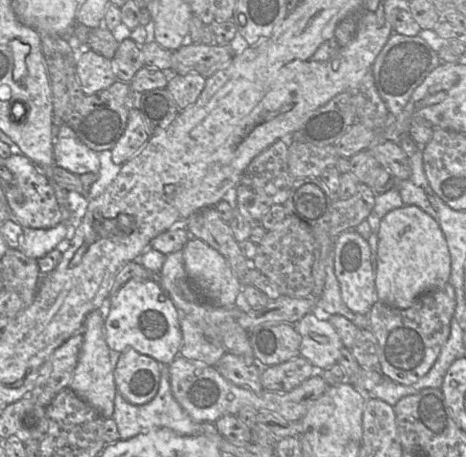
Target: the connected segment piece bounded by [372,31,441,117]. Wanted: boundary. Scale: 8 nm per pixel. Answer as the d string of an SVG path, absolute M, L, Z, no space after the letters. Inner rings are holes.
M393 31L372 66L376 88L391 116L402 112L413 91L440 64L438 53L420 35L406 36Z

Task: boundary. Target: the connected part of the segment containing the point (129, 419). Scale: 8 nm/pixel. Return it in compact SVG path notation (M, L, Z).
M160 364L160 372L161 376L158 391L147 403L130 403L116 390L112 417L117 424L121 440L129 439L137 434L147 432L154 428L168 428L180 435L197 436L200 434L199 423L207 422L192 419L176 401L171 390L168 364Z

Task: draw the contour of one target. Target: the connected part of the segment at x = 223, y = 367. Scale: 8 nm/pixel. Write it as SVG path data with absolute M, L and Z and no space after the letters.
M224 353L214 367L224 378L237 386L255 392L263 390L260 380L262 367L258 363L247 364L240 356Z

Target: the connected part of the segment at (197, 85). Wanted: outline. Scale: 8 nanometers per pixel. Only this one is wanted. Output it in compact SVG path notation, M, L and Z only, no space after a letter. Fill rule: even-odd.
M170 72L166 88L172 94L177 106L184 109L197 101L205 87L206 79L196 72L185 75Z

